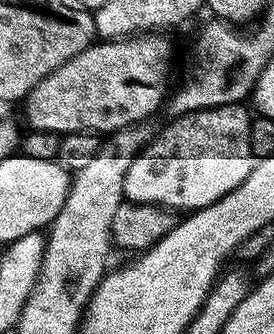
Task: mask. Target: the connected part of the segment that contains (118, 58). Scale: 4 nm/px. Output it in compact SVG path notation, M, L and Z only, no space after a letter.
M141 34L127 40L100 40L94 42L82 54L70 58L54 74L42 78L34 90L30 90L22 101L27 127L47 132L95 132L111 134L120 128L131 128L144 122L147 116L163 109L170 92L168 71L172 68L172 44L164 34Z

